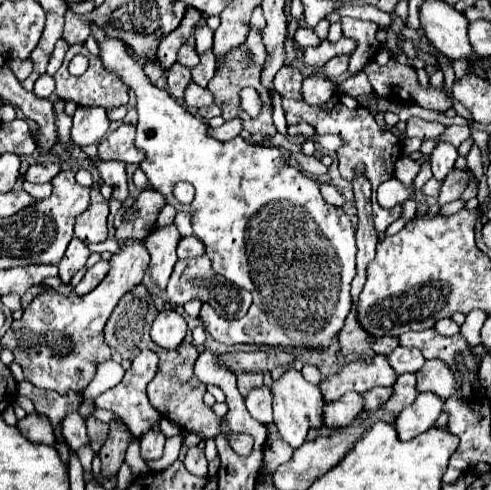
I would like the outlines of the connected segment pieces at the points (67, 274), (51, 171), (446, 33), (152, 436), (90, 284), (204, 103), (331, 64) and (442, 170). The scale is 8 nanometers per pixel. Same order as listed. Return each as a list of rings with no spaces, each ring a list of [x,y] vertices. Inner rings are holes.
[[[73,237],[71,243],[69,243],[69,247],[67,247],[67,251],[65,251],[65,255],[63,255],[63,259],[57,265],[59,267],[59,277],[63,279],[63,283],[69,283],[71,277],[81,267],[85,267],[89,255],[91,255],[91,251],[89,251],[87,243],[81,241],[81,239],[77,239],[77,237]]]
[[[47,161],[47,163],[33,163],[28,168],[27,173],[23,175],[23,181],[31,181],[31,183],[47,183],[51,181],[57,173],[61,171],[57,161]]]
[[[425,1],[419,9],[427,39],[449,59],[469,61],[475,51],[467,37],[467,17],[443,1]]]
[[[149,431],[139,439],[141,445],[141,457],[143,461],[157,461],[163,457],[163,447],[165,447],[165,435],[161,431]]]
[[[99,261],[99,263],[93,265],[91,269],[87,269],[85,277],[83,277],[81,283],[75,287],[75,293],[77,293],[77,295],[85,295],[85,293],[93,291],[93,289],[105,279],[107,271],[109,271],[109,263],[107,263],[107,261]]]
[[[189,83],[185,89],[185,105],[189,107],[211,107],[215,103],[213,93],[209,93],[209,89],[199,87],[197,83]]]
[[[341,55],[334,57],[333,59],[325,63],[325,65],[323,65],[324,74],[329,78],[340,76],[347,71],[348,64],[349,56]]]
[[[439,141],[431,153],[431,167],[433,167],[433,177],[443,181],[443,177],[453,169],[453,163],[457,159],[457,149],[451,143]]]

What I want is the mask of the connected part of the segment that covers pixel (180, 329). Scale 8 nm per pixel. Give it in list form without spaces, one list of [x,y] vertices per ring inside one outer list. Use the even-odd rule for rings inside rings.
[[[173,309],[159,311],[151,327],[151,339],[163,349],[177,349],[185,339],[185,333],[187,333],[187,323]]]

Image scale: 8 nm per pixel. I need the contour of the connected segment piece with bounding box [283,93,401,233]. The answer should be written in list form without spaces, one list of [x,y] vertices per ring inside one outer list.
[[[335,93],[325,105],[317,105],[317,107],[311,107],[307,105],[305,101],[293,101],[293,99],[283,99],[283,109],[285,109],[285,117],[287,117],[287,125],[295,125],[295,123],[309,123],[315,127],[317,135],[327,135],[327,133],[333,133],[333,135],[339,135],[343,141],[345,141],[345,147],[341,147],[337,152],[338,169],[341,177],[347,179],[347,181],[353,181],[355,179],[355,173],[357,173],[357,165],[363,165],[365,167],[365,177],[371,181],[372,186],[372,211],[374,226],[379,233],[383,233],[393,221],[399,219],[401,215],[401,205],[397,205],[395,209],[383,209],[379,207],[376,199],[376,190],[383,181],[391,179],[393,177],[393,167],[395,167],[395,161],[399,159],[401,155],[401,143],[395,135],[389,135],[385,131],[379,129],[375,117],[367,111],[367,109],[361,109],[357,105],[357,101],[353,101],[353,97],[347,97],[347,95],[339,95]]]

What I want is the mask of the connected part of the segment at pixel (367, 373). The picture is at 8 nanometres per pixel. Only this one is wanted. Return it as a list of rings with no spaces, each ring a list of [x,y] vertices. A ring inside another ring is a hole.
[[[375,355],[371,363],[365,363],[365,361],[347,363],[337,375],[329,377],[319,387],[325,401],[335,401],[343,397],[343,393],[347,391],[365,393],[377,385],[393,387],[395,381],[397,381],[397,373],[395,369],[391,369],[387,357]]]

